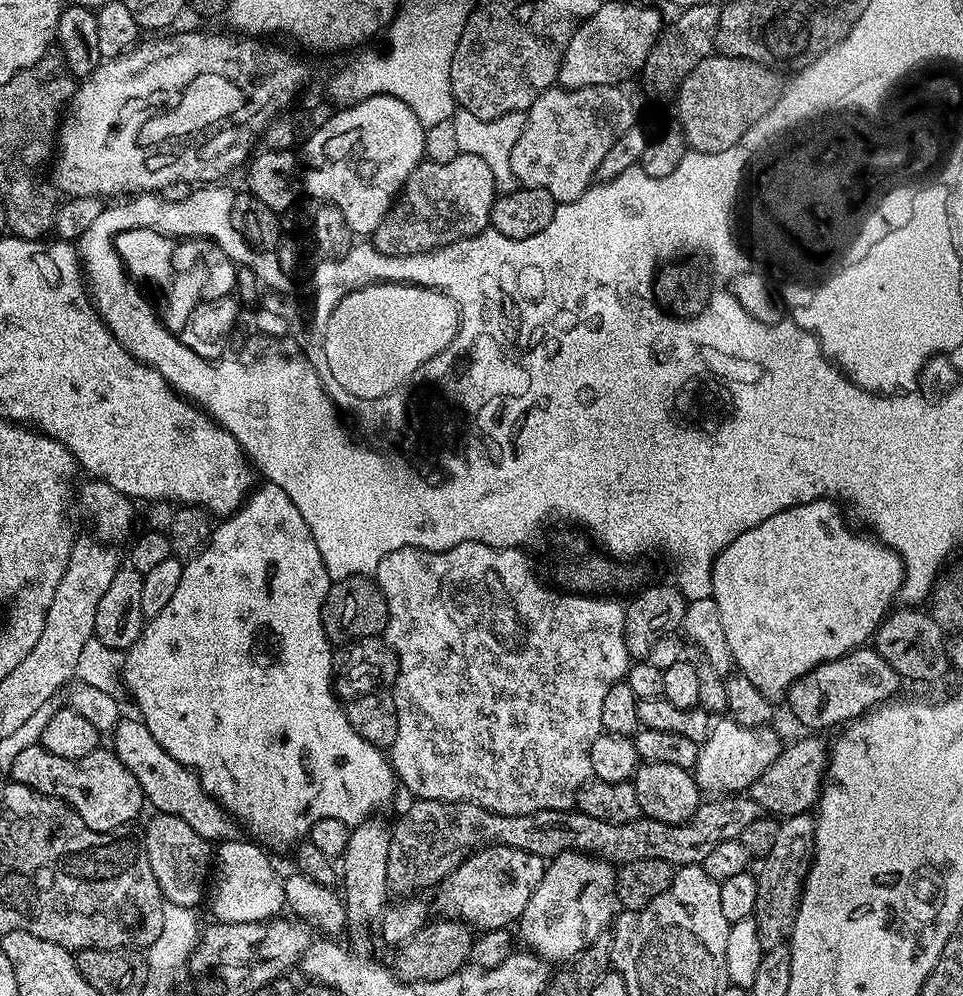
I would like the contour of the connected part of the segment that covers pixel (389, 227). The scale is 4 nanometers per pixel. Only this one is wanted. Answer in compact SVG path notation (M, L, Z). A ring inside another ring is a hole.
M461 152L451 162L425 159L409 174L395 203L371 234L370 243L387 256L421 256L443 244L476 236L489 227L490 210L497 195L490 167L474 154Z

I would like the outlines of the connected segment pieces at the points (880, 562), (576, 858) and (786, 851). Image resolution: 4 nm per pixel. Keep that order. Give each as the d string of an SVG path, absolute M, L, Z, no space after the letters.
M831 498L796 504L793 508L787 508L774 514L774 518L766 518L766 522L738 534L738 538L734 538L734 542L730 542L730 546L723 548L712 561L710 569L712 595L710 599L718 606L718 618L722 622L722 630L726 634L726 646L730 646L732 651L732 663L738 669L739 675L750 678L750 682L754 682L754 686L758 686L758 690L773 702L779 701L779 696L781 699L787 693L788 687L810 670L814 670L820 664L830 662L834 658L842 658L847 652L867 645L875 637L877 626L882 623L893 607L892 599L894 601L897 599L904 581L904 564L901 562L899 554L893 548L887 548L885 544L881 544L871 535L868 537L863 536L860 532L855 532L844 521L843 511L845 512L845 509Z
M575 850L551 857L547 861L542 882L538 882L534 894L530 894L530 902L526 902L526 910L518 921L520 936L525 944L523 947L545 962L567 962L573 956L577 956L583 948L590 946L613 923L614 913L618 908L616 873L617 869L609 861Z
M807 812L797 816L785 816L780 820L778 838L770 854L766 854L759 861L760 872L755 873L758 886L758 898L756 899L756 911L754 919L758 926L758 938L765 950L785 943L791 937L792 927L796 921L796 912L800 909L800 895L804 892L804 880L808 876L808 867L812 865L812 850L816 846L816 821Z

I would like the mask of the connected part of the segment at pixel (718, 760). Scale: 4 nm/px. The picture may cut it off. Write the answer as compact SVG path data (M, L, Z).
M720 718L713 723L706 742L700 745L700 753L696 759L694 775L696 785L705 793L720 788L723 784L752 785L755 780L778 758L782 741L776 737L775 727L747 728L737 720Z

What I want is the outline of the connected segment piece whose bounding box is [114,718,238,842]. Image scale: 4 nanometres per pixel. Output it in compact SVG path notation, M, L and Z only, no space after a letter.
M120 719L116 724L114 737L116 737L114 751L117 758L122 762L122 766L126 766L126 770L130 770L130 774L134 774L134 778L138 778L138 786L142 786L147 803L151 807L153 804L157 813L165 812L182 818L182 822L189 823L198 834L202 834L204 840L209 842L237 839L237 821L204 789L199 776L192 769L170 758L170 754L166 754L166 750L162 750L162 746L154 742L154 734L150 734L143 720Z

